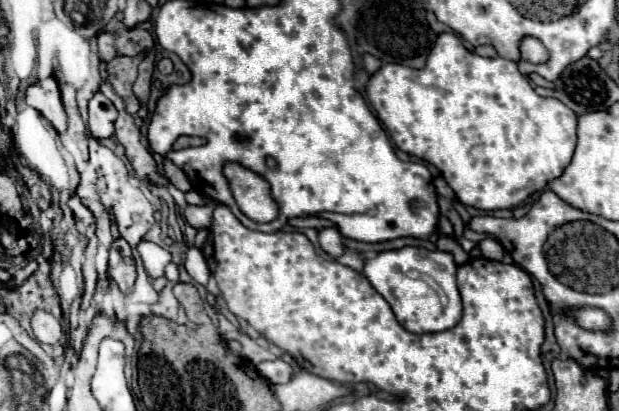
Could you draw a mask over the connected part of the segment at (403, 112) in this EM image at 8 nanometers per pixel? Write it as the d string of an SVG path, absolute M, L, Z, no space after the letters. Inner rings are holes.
M443 32L437 36L435 40L435 46L427 58L427 66L421 68L421 70L413 70L413 68L407 68L407 66L401 66L401 64L385 64L379 72L375 72L367 84L367 98L371 102L371 106L375 108L379 120L385 124L385 128L389 130L393 142L397 144L399 150L411 154L411 156L417 156L417 158L423 158L425 162L433 164L445 178L445 182L451 186L451 190L457 194L457 198L461 200L461 204L465 206L473 206L477 210L501 210L501 208L513 208L517 204L521 204L527 196L543 190L551 180L559 178L563 174L563 170L567 168L567 164L571 162L571 156L573 156L573 150L575 150L575 142L577 142L577 114L567 108L563 102L555 100L555 98L543 98L539 96L531 84L529 84L529 78L523 76L519 70L517 70L517 64L511 62L511 60L505 60L505 58L483 58L475 52L469 52L461 38L453 32Z

